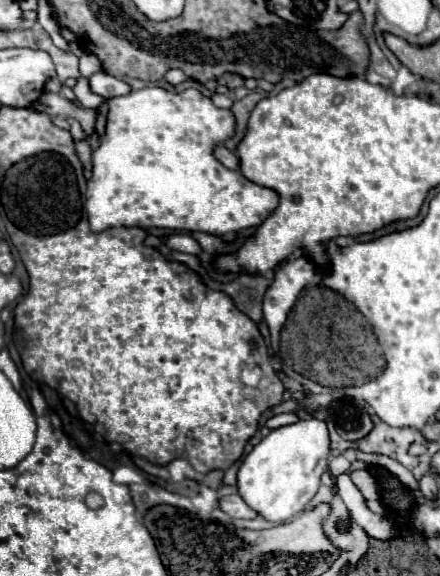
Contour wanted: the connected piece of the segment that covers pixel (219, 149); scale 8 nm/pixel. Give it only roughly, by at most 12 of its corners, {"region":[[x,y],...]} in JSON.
{"region":[[215,145],[215,155],[225,167],[239,169],[239,159],[223,145]]}

